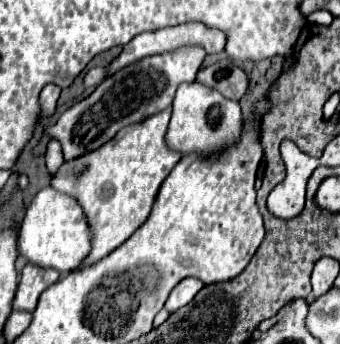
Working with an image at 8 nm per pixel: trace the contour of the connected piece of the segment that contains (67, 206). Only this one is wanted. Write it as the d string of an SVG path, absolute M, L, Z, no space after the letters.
M52 187L42 189L26 209L20 233L18 233L18 253L28 263L36 267L52 267L60 273L74 271L80 261L90 251L90 233L88 221L80 205L72 197L58 193Z

